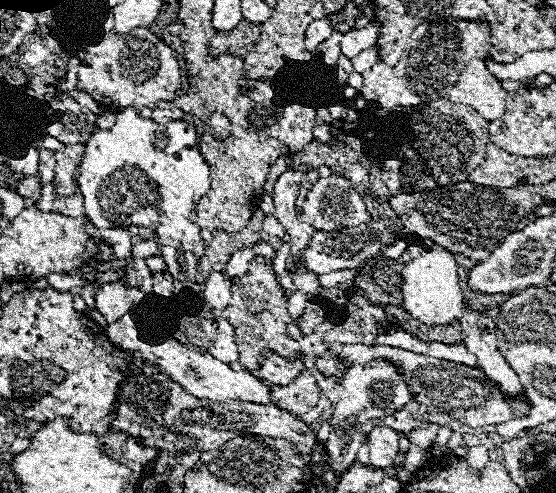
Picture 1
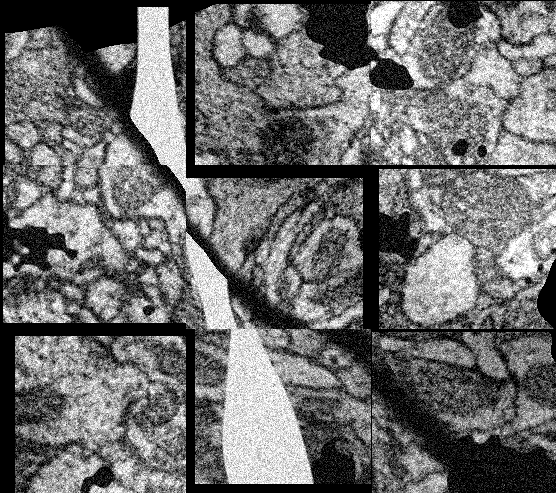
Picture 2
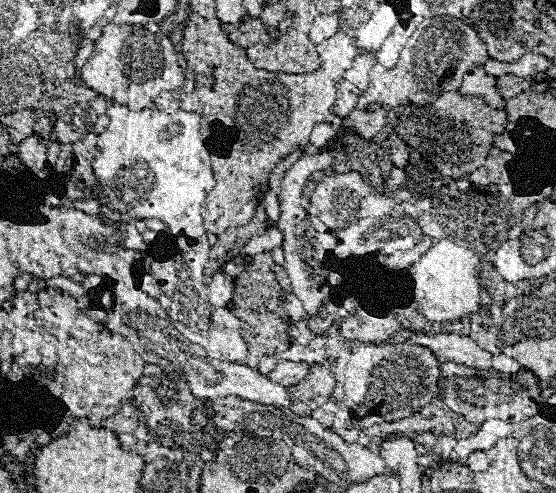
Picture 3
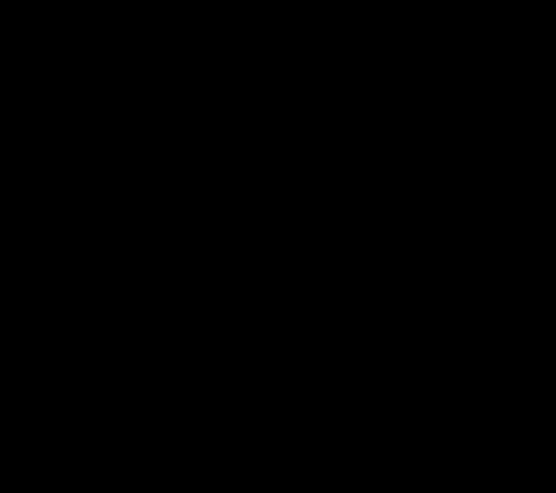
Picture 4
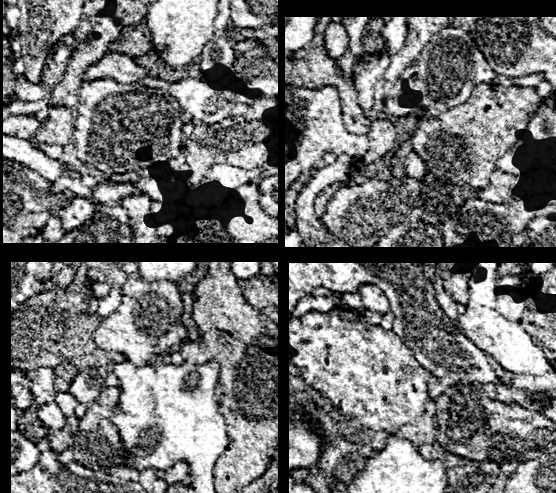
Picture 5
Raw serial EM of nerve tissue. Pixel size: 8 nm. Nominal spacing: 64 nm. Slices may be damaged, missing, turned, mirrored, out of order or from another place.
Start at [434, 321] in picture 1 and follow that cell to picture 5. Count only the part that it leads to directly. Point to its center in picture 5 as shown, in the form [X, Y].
[182, 20]

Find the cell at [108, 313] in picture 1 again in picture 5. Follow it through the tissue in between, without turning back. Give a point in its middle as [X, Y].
[373, 298]

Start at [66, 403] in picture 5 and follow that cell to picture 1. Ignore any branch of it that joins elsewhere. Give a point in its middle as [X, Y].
[47, 158]

